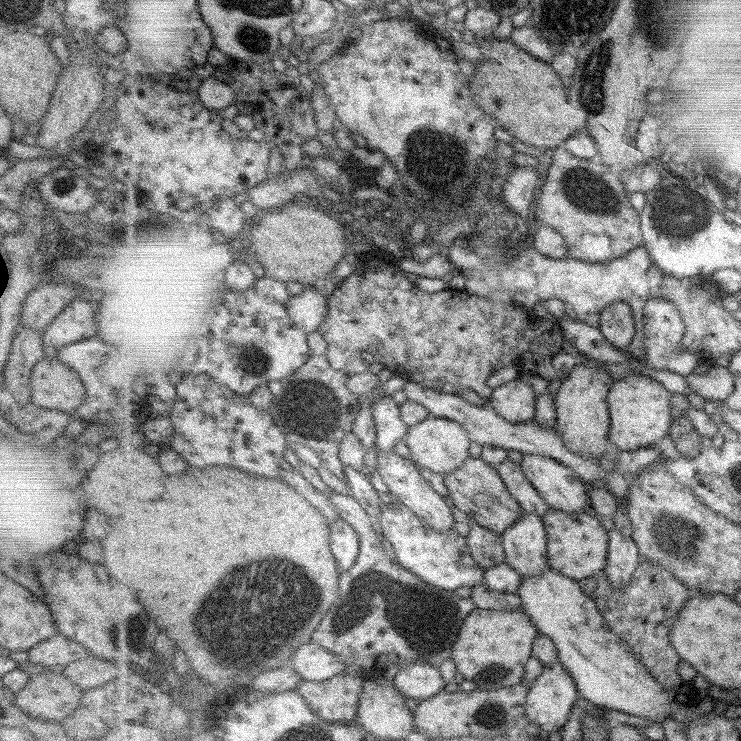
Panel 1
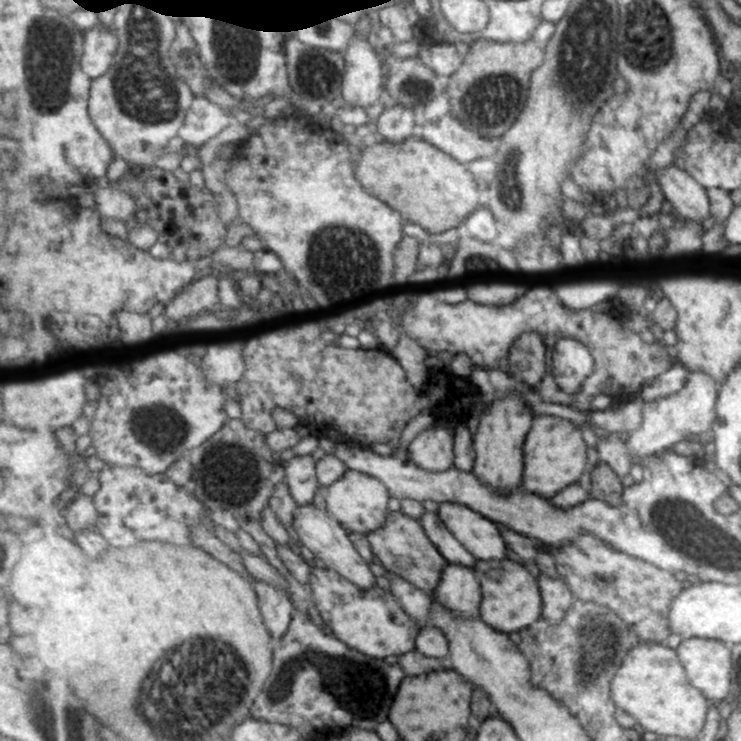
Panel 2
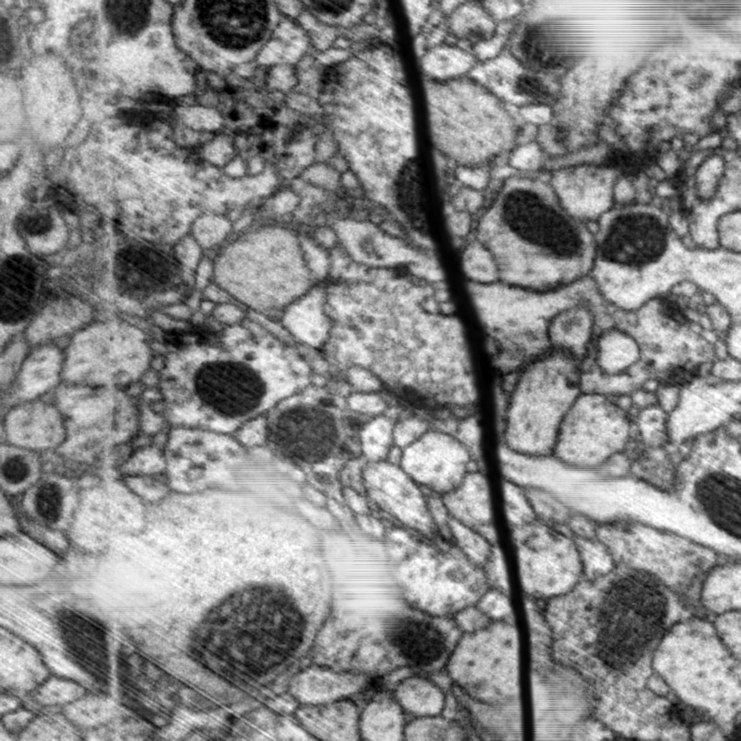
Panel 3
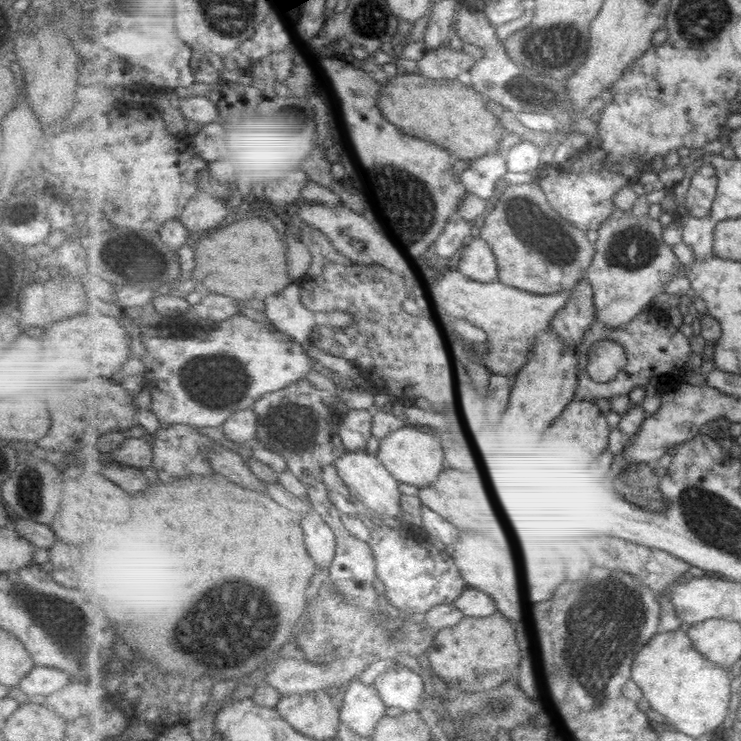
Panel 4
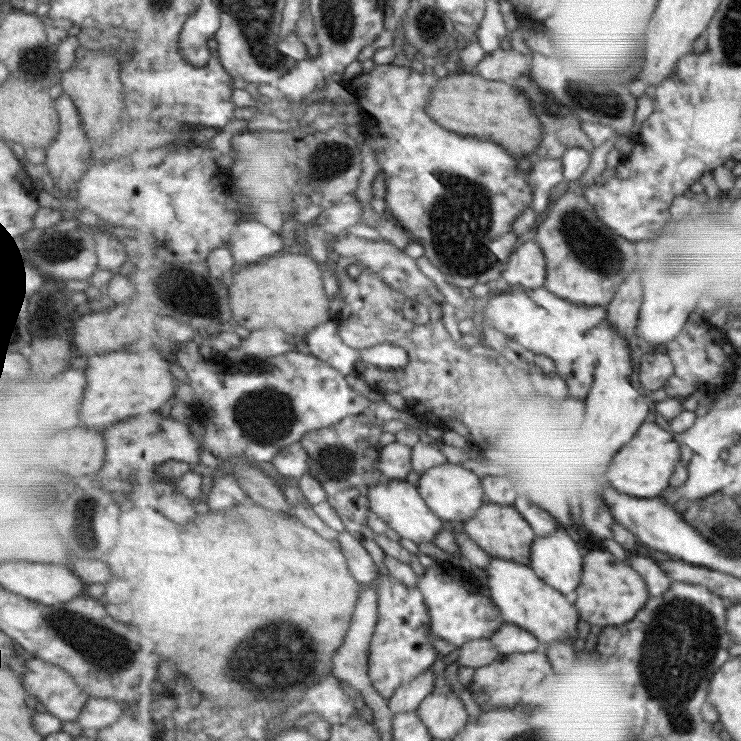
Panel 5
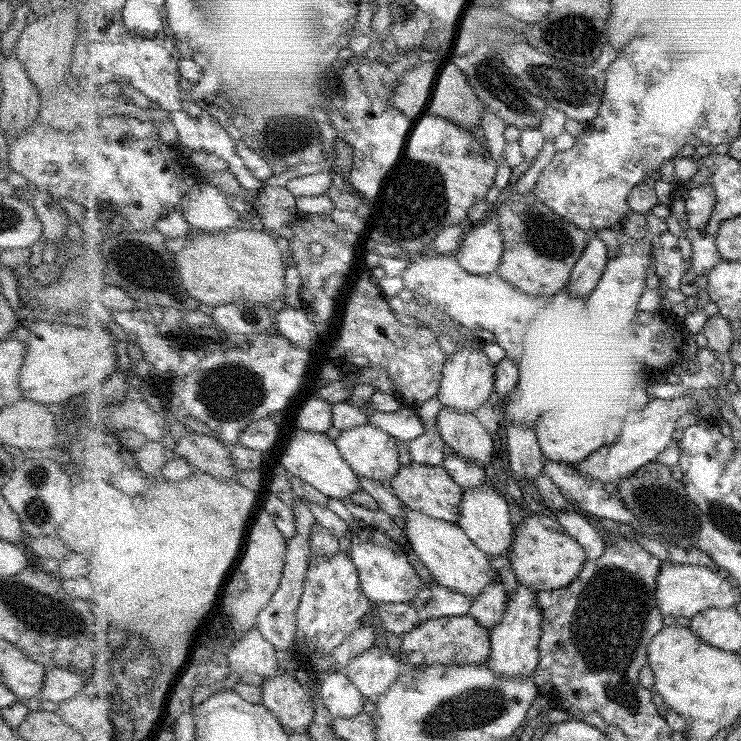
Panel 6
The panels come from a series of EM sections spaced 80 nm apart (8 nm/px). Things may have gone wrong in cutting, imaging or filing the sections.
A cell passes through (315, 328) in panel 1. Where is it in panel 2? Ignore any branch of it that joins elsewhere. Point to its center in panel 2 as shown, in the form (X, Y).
(224, 363)

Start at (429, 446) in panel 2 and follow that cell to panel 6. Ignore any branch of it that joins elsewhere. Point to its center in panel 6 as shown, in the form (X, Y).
(469, 378)

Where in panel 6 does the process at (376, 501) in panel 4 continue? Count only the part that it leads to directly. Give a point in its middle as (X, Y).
(315, 457)

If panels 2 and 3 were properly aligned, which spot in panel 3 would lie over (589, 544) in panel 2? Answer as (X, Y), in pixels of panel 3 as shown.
(631, 517)

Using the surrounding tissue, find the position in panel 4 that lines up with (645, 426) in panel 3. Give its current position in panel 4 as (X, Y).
(627, 434)

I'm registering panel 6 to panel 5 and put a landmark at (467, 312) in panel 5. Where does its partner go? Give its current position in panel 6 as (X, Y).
(395, 275)

